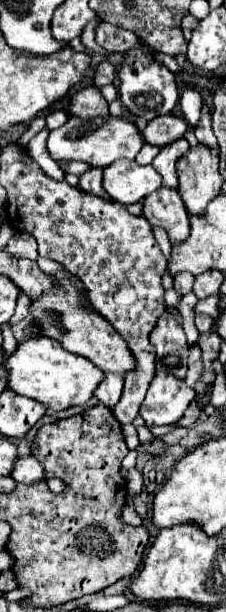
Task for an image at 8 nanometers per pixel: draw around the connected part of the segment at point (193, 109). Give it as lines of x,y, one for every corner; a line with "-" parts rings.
182,84
180,106
182,106
182,114
188,120
188,124
196,126
198,124
198,116
200,116
200,108
202,108
202,96
194,86

